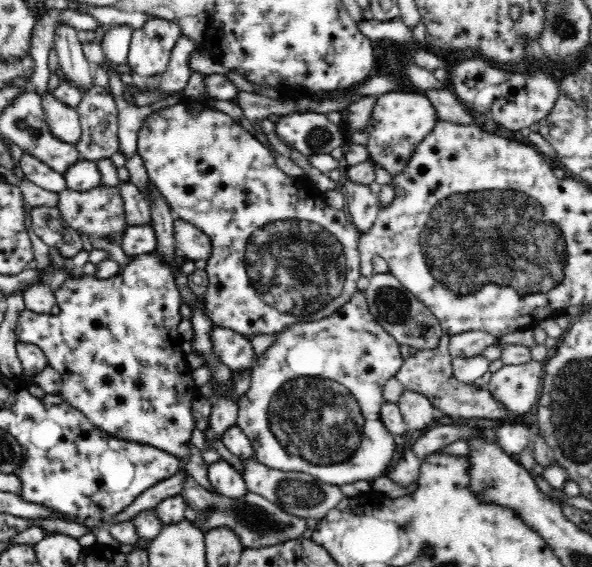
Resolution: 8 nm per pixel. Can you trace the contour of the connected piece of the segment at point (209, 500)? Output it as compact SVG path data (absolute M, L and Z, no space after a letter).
M192 477L185 483L180 494L164 499L155 509L156 516L165 525L179 524L187 519L203 535L208 535L210 531L216 529L226 529L232 531L241 545L248 549L260 549L301 539L302 534L307 530L307 521L302 517L283 511L278 505L248 490L248 487L246 494L238 498L230 498L205 489Z

